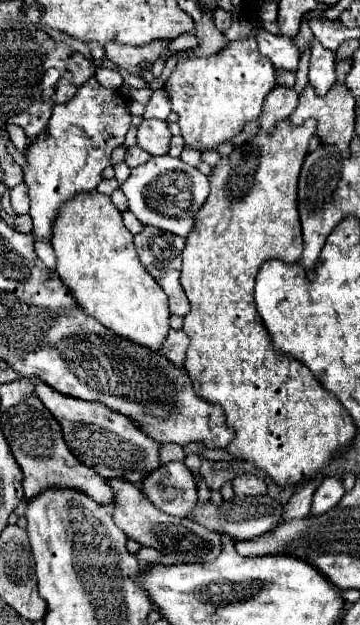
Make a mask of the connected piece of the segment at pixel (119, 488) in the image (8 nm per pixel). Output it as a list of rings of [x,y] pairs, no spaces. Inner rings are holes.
[[[106,479],[106,481],[114,491],[112,519],[130,539],[140,543],[142,547],[154,547],[162,551],[170,563],[204,563],[218,557],[222,549],[218,533],[198,527],[198,523],[194,523],[192,519],[180,519],[180,517],[162,513],[148,501],[146,495],[142,495],[142,491],[136,485],[124,479]]]

